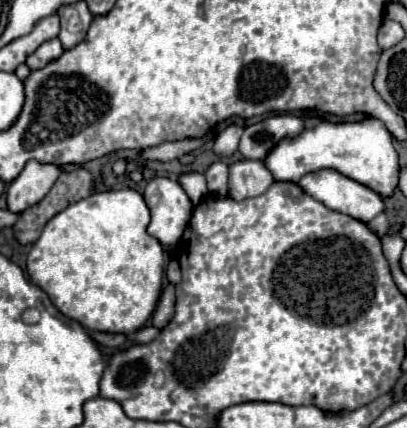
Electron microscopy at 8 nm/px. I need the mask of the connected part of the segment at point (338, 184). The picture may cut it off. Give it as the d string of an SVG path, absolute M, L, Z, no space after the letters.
M324 168L324 170L310 172L298 184L314 200L322 202L324 206L328 206L332 210L338 210L342 214L348 214L348 216L352 216L352 218L356 218L360 222L370 222L374 216L386 212L384 198L378 192L374 192L372 188L368 188L368 186L364 186L364 184L360 184L360 182L356 182L356 180L352 180L352 178L340 174L338 170L332 170L332 168Z

